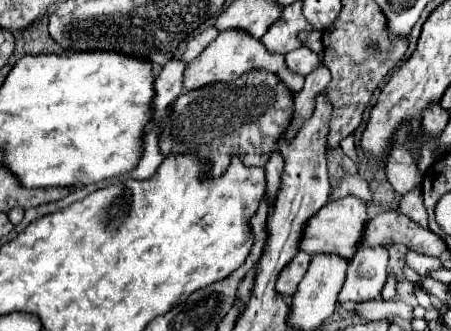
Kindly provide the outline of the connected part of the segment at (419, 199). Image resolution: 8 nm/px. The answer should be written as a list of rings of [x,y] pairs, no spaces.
[[[413,189],[409,191],[405,197],[401,197],[399,201],[399,211],[405,213],[409,219],[413,219],[415,223],[419,223],[421,227],[427,227],[427,211],[423,207],[423,195],[421,189]]]

